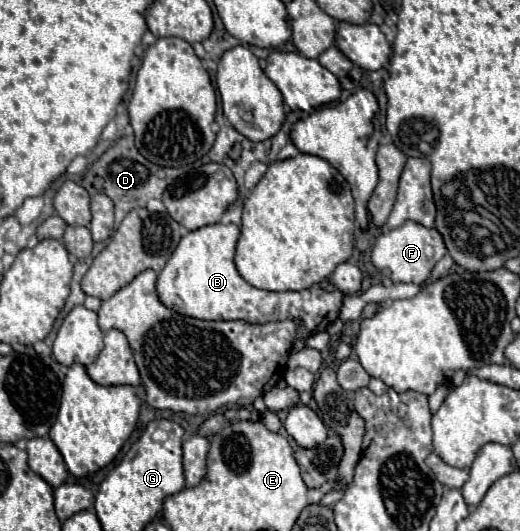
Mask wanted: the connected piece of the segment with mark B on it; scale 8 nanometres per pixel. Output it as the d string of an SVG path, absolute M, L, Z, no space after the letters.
M214 223L186 233L166 267L158 273L156 291L160 301L182 315L204 321L246 321L250 325L264 325L284 319L300 319L308 333L328 329L340 315L344 301L342 291L324 291L312 285L304 291L264 291L248 285L234 267L234 249L240 229L232 223Z

